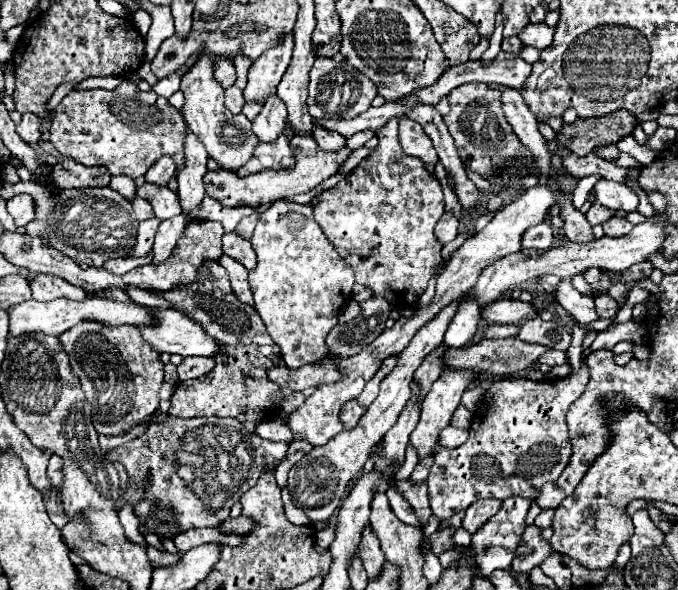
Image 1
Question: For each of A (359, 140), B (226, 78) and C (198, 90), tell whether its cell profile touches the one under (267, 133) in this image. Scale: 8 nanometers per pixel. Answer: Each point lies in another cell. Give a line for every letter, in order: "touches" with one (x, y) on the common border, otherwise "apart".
A: apart
B: apart
C: touches (253, 132)

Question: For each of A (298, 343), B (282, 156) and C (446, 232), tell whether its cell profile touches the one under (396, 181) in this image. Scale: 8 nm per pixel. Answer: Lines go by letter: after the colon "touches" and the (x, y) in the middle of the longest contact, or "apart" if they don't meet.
A: touches (331, 244)
B: apart
C: touches (434, 227)

